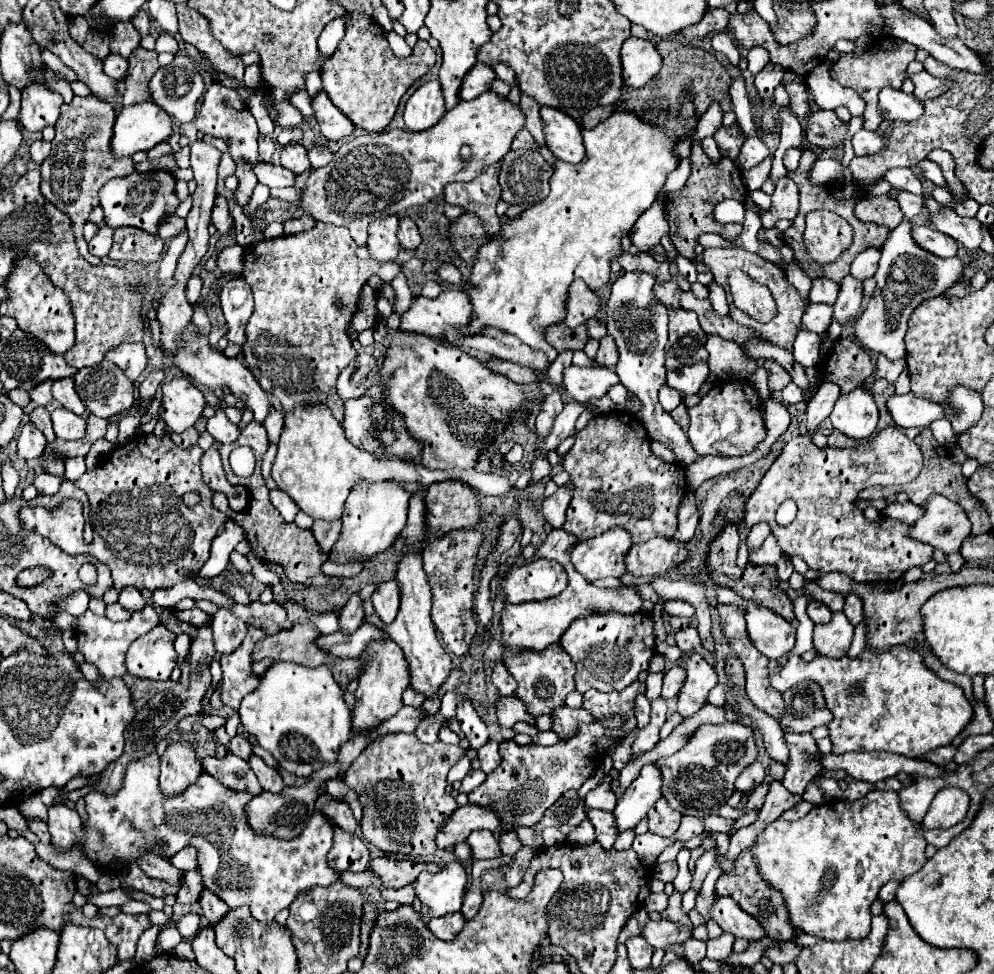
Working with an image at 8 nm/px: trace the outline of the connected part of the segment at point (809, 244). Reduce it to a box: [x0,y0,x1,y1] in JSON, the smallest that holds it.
[804,210,852,263]

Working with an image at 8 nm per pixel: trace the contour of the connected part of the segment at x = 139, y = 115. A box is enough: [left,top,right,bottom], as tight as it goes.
[112,101,172,157]

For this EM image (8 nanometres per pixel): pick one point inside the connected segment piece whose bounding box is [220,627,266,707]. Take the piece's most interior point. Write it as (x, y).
(238, 681)

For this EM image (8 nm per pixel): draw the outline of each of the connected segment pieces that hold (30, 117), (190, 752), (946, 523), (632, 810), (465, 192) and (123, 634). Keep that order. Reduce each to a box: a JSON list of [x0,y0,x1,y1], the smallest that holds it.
[[18,83,64,131],[160,741,202,795],[908,495,970,553],[614,765,660,831],[444,175,500,237],[76,605,160,679]]

